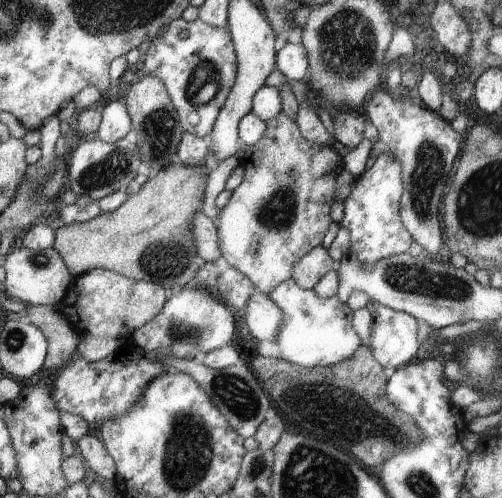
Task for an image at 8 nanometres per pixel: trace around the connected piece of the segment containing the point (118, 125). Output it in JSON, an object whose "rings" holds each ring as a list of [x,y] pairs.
{"rings":[[[113,99],[103,111],[102,124],[99,126],[97,138],[100,140],[113,143],[133,128],[131,114],[123,100]]]}

